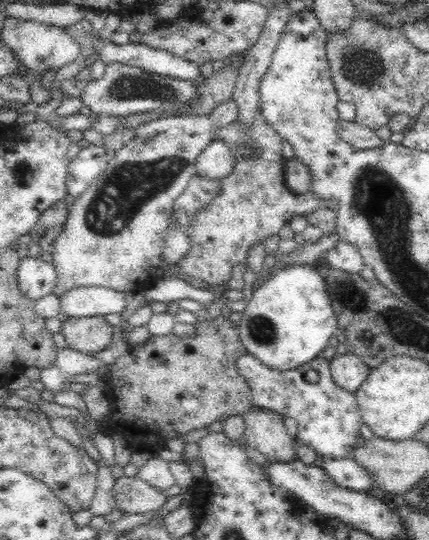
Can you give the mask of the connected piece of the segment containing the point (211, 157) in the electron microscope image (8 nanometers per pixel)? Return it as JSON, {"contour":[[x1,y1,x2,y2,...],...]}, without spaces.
{"contour":[[222,139,212,141,196,158,195,175,211,180,222,180,229,176,235,167,236,153]]}

